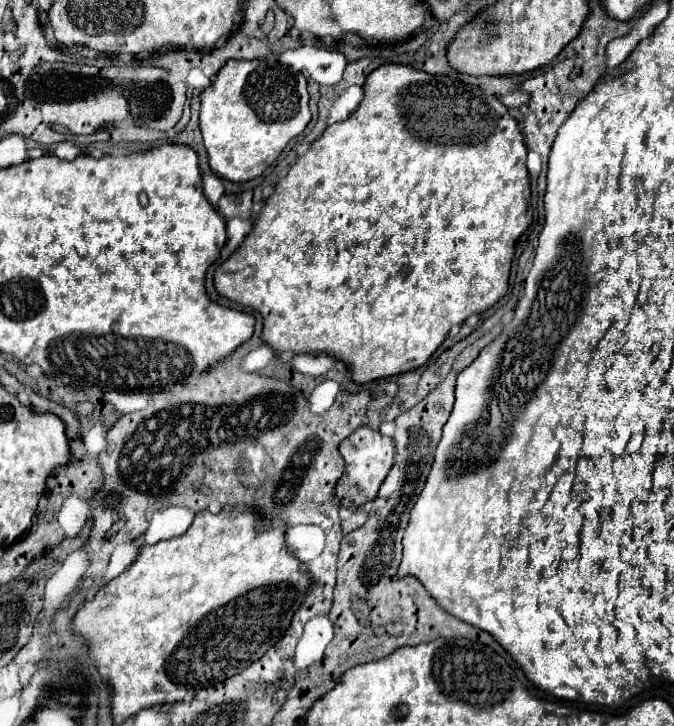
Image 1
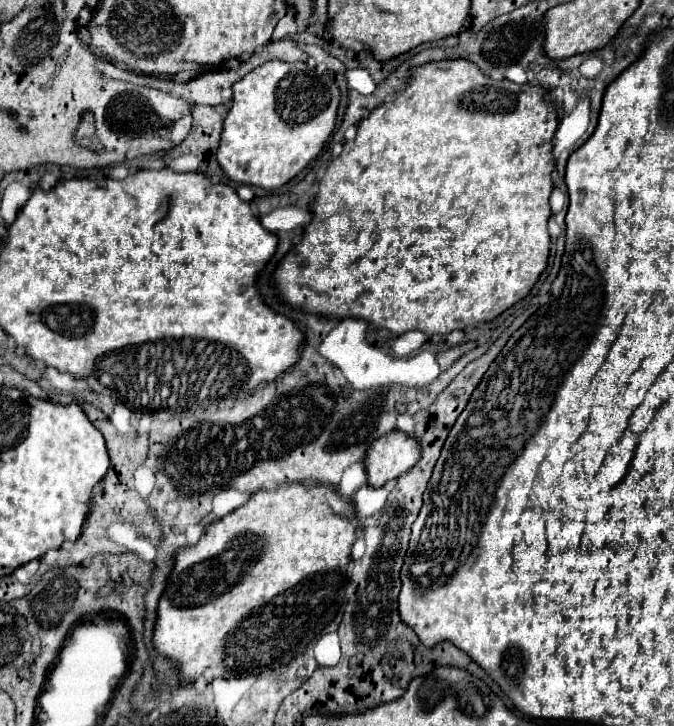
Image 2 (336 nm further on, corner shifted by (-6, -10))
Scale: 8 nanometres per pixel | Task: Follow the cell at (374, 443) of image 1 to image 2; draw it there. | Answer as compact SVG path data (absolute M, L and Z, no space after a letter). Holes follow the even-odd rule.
M390 431L374 441L366 453L368 485L382 487L386 481L410 471L420 459L420 443L402 431Z

